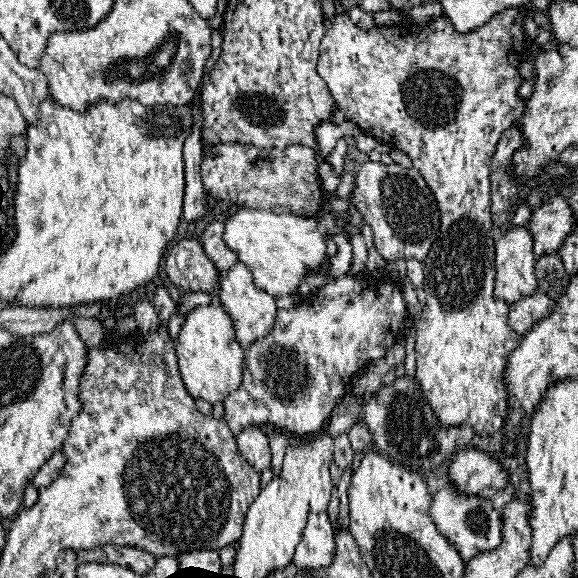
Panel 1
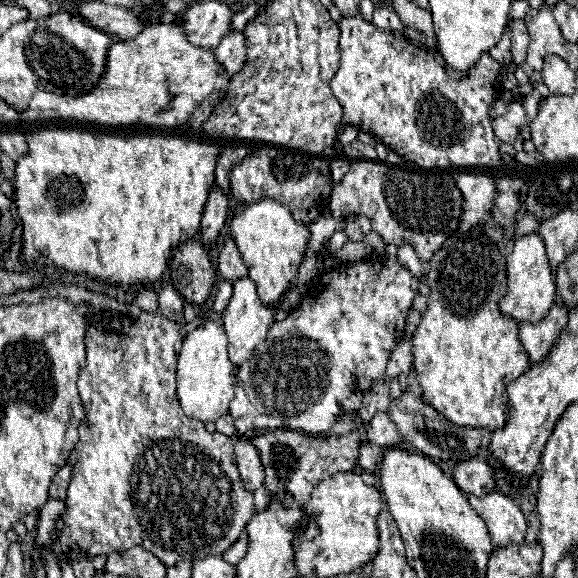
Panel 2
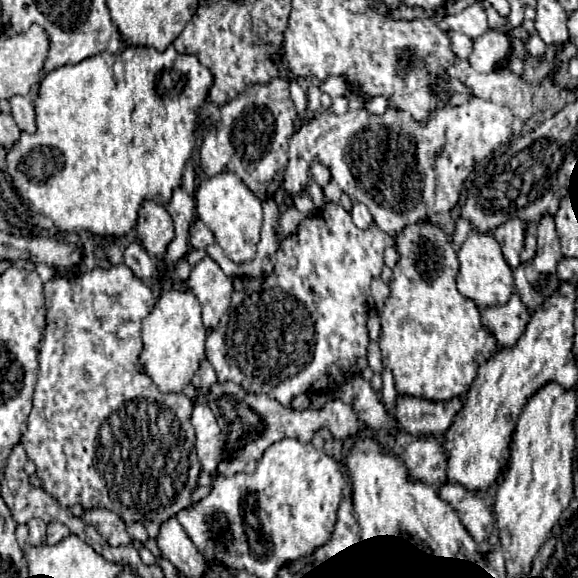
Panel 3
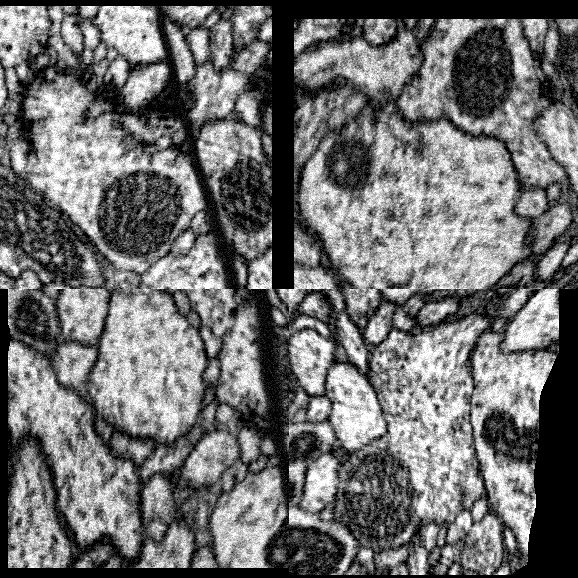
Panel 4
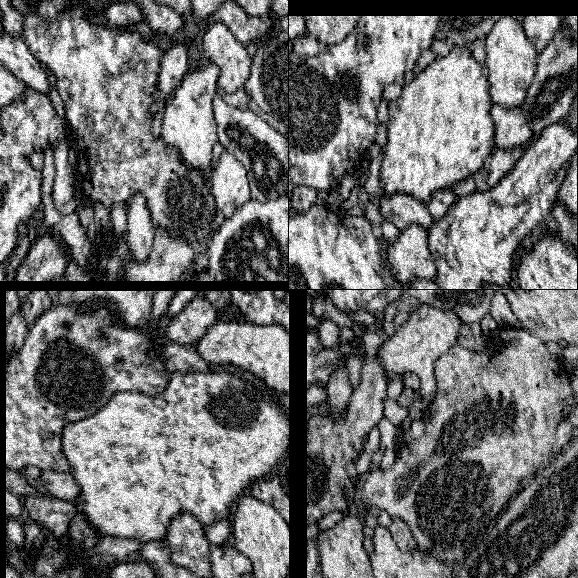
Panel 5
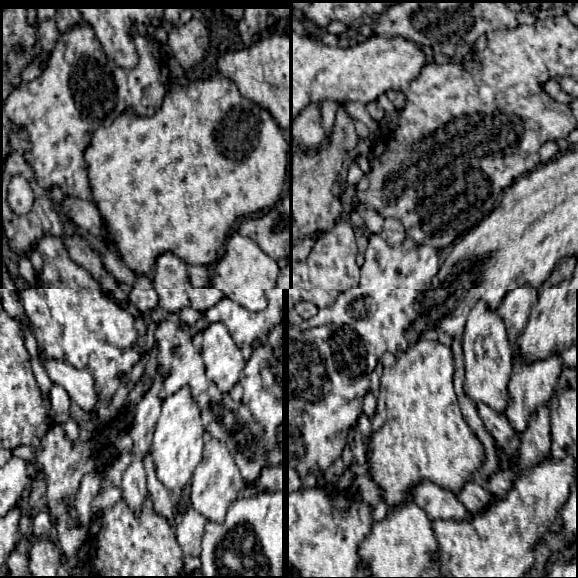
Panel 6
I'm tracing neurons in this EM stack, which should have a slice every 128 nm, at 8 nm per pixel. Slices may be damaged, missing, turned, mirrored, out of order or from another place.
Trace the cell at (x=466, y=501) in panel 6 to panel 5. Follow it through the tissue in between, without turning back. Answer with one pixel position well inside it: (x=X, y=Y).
(x=439, y=206)

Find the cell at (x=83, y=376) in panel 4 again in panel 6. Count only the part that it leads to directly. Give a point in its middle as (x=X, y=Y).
(x=499, y=426)

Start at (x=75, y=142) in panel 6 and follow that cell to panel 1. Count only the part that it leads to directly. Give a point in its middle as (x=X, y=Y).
(x=30, y=8)

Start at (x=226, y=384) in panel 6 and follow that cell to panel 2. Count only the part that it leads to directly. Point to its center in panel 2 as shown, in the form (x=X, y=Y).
(x=248, y=323)

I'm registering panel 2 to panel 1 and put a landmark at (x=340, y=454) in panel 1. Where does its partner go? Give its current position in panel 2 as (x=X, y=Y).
(x=357, y=442)

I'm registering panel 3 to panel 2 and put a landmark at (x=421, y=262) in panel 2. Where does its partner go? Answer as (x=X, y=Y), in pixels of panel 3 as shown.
(x=382, y=233)

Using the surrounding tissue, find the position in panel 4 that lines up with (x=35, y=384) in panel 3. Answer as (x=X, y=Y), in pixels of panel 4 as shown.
(x=466, y=426)

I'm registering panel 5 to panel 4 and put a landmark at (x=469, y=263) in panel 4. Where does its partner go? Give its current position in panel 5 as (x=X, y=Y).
(x=105, y=511)

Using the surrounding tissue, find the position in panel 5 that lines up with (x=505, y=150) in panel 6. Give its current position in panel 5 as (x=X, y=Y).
(x=516, y=441)

